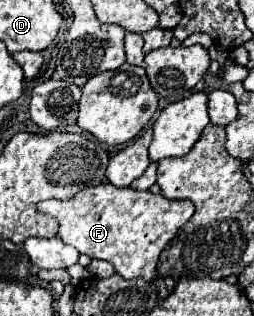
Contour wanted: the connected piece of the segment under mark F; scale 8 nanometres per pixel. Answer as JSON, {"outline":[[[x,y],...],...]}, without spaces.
{"outline":[[[100,183],[96,187],[86,187],[68,201],[40,201],[38,211],[58,221],[58,237],[76,247],[78,253],[86,253],[90,259],[110,261],[124,279],[142,277],[144,281],[152,281],[158,275],[156,265],[162,249],[192,217],[194,205],[186,199],[176,201],[150,191],[120,189],[112,183]]]}

